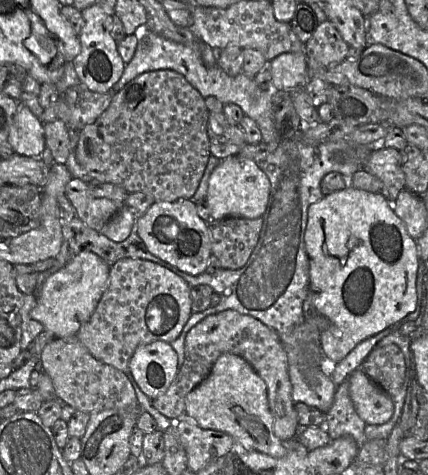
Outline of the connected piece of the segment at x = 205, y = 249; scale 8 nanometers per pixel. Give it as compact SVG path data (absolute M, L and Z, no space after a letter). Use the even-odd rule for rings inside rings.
M191 199L155 201L145 213L137 215L136 227L148 251L156 257L190 275L206 271L212 255L211 237L208 224L197 215Z

